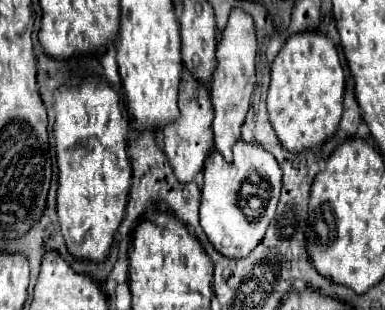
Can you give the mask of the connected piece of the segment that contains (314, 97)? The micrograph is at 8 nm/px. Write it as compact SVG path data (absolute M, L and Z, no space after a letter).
M317 31L291 35L271 65L267 93L269 121L279 143L291 153L301 153L333 137L343 115L343 89L343 67L333 41Z

